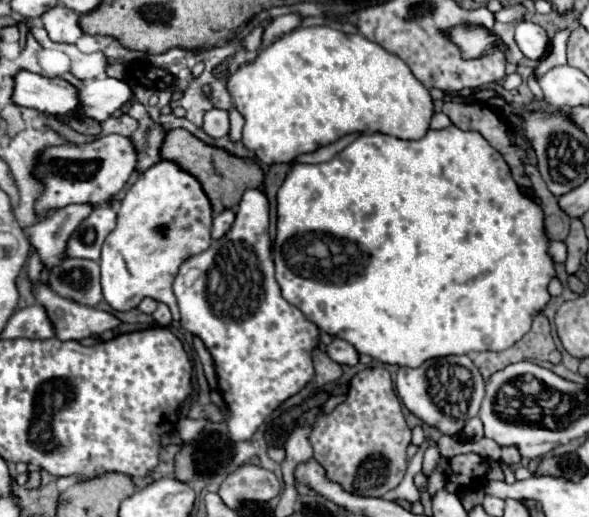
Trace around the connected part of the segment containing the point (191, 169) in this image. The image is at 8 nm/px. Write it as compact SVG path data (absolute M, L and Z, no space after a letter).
M173 128L173 130L165 132L165 140L161 144L161 160L175 162L181 170L185 170L187 174L191 174L193 178L199 180L203 192L207 194L207 198L211 202L213 212L237 208L243 190L259 188L263 184L263 172L255 162L235 158L235 156L227 154L225 150L207 146L205 142L201 142L199 138L195 138L193 134L189 134L183 128Z

